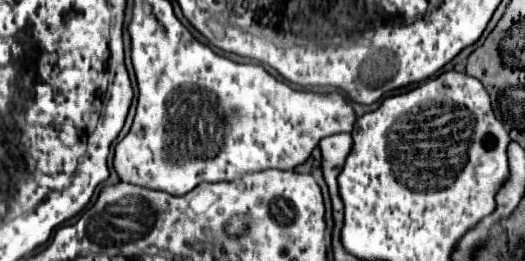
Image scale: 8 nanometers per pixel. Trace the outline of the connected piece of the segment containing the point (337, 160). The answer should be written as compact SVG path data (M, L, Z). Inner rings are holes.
M334 134L324 140L320 140L320 152L322 152L322 174L324 180L330 188L330 198L334 210L342 210L342 202L338 196L338 172L342 170L342 164L346 156L350 154L352 148L352 138L350 134Z

